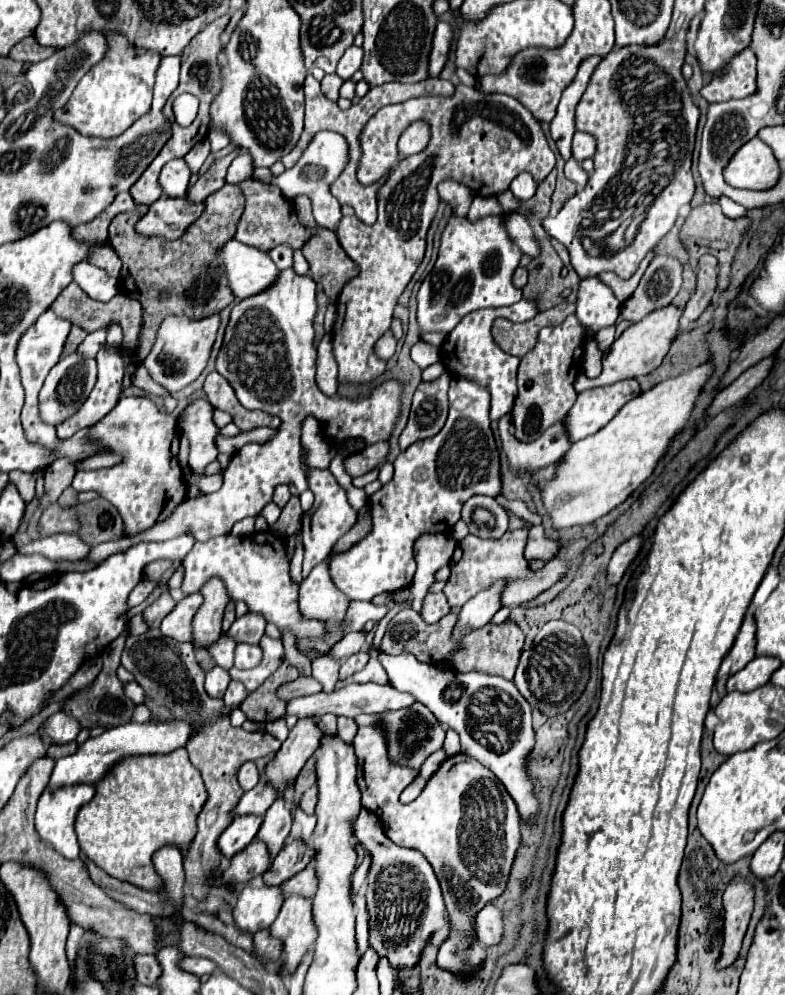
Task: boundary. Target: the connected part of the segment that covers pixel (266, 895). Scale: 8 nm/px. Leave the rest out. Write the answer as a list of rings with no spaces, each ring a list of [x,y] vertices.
[[[251,881],[241,889],[233,909],[233,917],[241,931],[257,933],[259,929],[267,929],[275,921],[281,905],[281,887],[269,887],[265,883],[257,885]]]

